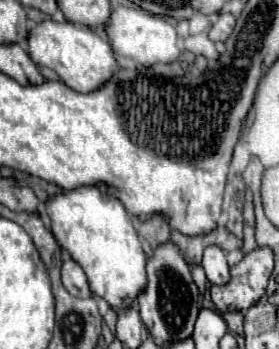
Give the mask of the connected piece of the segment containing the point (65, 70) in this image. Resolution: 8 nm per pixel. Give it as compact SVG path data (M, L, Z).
M68 18L65 22L40 22L34 30L30 30L28 52L36 64L58 72L66 86L88 94L88 90L96 90L100 82L108 82L108 78L112 78L112 74L118 70L118 62L104 29L84 29L79 25Z

